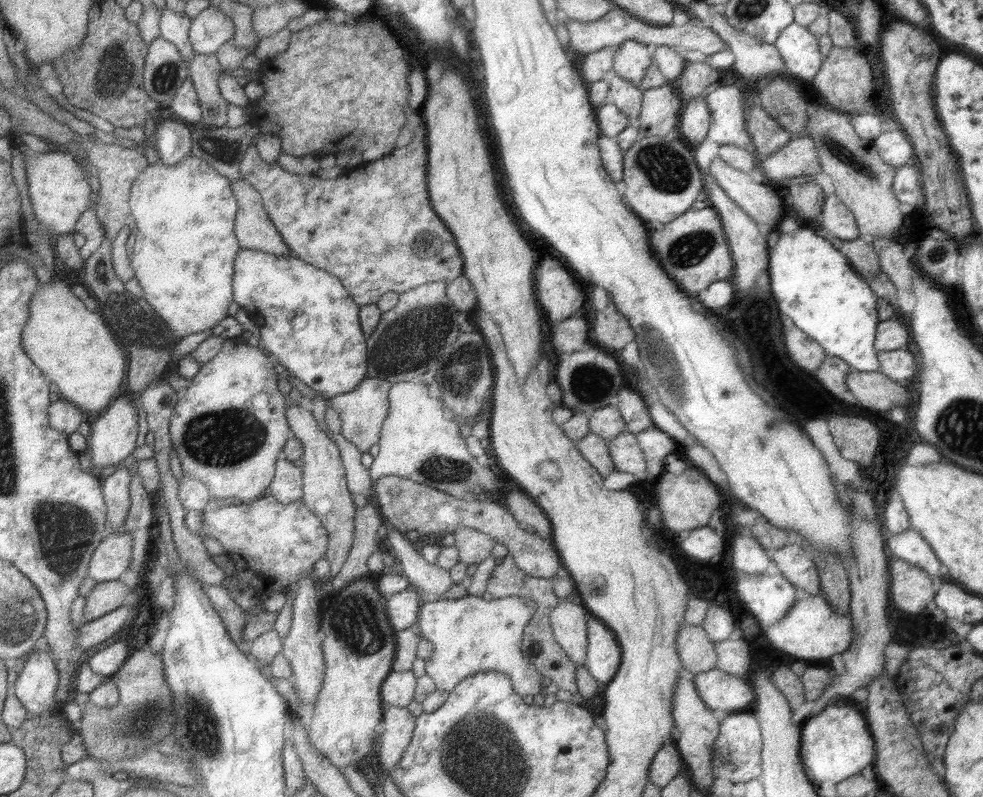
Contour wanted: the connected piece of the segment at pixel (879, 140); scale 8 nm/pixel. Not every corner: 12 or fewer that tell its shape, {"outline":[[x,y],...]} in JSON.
{"outline":[[901,128],[879,134],[871,144],[895,170],[915,156]]}

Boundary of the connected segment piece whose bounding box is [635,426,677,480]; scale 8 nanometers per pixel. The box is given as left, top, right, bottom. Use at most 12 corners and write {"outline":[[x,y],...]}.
{"outline":[[655,426],[635,434],[647,462],[645,480],[665,472],[677,442]]}

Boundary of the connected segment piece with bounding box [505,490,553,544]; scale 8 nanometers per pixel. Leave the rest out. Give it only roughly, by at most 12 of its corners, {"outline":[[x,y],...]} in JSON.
{"outline":[[511,490],[505,508],[517,524],[545,536],[551,544],[551,522],[533,500]]}

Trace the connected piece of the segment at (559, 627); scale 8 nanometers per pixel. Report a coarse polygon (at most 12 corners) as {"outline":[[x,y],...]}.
{"outline":[[559,600],[551,612],[557,646],[575,664],[587,660],[587,608]]}

